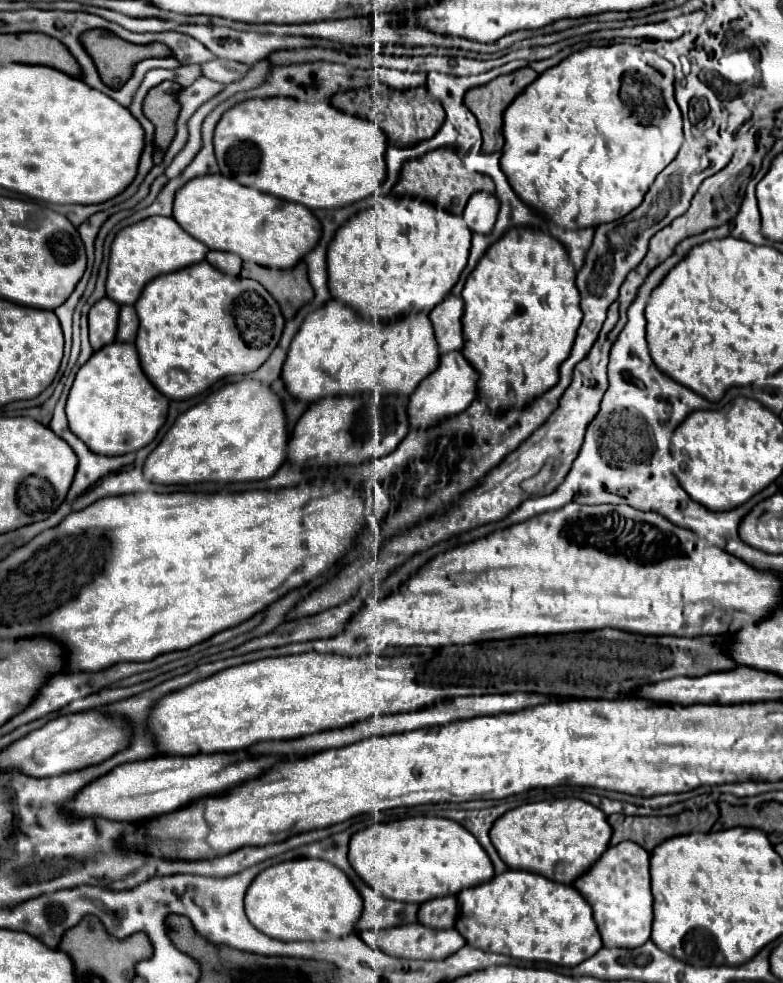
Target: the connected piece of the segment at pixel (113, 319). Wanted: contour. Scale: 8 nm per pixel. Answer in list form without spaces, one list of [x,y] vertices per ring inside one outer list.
[[[107,297],[99,299],[89,309],[89,341],[95,351],[115,341],[117,317],[119,317],[119,305],[115,301],[109,301]]]

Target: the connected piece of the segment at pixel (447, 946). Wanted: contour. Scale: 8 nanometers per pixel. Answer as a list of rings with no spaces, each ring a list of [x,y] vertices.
[[[421,923],[417,925],[401,925],[401,927],[393,927],[393,929],[379,929],[379,931],[365,931],[361,933],[363,941],[373,947],[379,949],[391,957],[403,957],[403,959],[445,959],[449,955],[453,955],[457,949],[461,949],[465,945],[465,939],[461,939],[461,935],[455,929],[431,929],[425,927]]]

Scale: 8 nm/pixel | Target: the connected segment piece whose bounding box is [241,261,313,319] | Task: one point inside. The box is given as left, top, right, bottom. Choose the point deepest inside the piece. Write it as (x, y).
(291, 287)

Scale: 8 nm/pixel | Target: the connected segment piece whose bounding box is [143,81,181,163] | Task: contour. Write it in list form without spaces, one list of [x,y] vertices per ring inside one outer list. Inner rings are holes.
[[[163,81],[159,87],[153,87],[143,101],[143,113],[155,125],[155,163],[161,163],[165,149],[175,137],[175,119],[179,115],[179,103],[175,97],[179,89],[181,87],[175,81]]]

